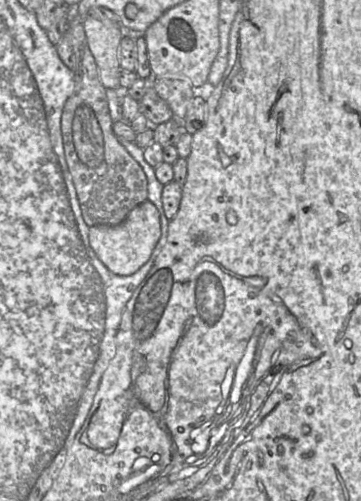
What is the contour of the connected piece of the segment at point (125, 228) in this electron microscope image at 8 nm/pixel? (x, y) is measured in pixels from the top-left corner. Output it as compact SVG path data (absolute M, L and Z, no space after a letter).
M148 200L136 206L118 226L98 225L89 229L89 245L94 254L109 271L119 276L137 272L150 259L160 237L160 215Z

